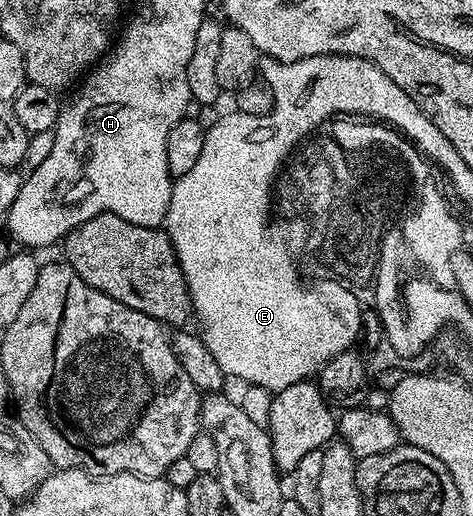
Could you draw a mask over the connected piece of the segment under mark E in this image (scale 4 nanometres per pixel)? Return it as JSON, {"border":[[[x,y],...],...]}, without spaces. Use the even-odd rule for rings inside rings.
{"border":[[[331,55],[309,57],[303,61],[262,57],[260,77],[274,89],[273,112],[257,117],[230,111],[227,117],[219,116],[214,126],[206,130],[200,159],[192,166],[192,171],[171,184],[164,228],[184,271],[193,312],[202,320],[200,336],[227,378],[235,377],[250,384],[240,396],[240,404],[248,419],[264,427],[270,423],[271,391],[313,378],[329,358],[346,349],[341,316],[322,302],[322,293],[300,289],[290,260],[280,252],[276,243],[272,243],[272,239],[268,239],[264,219],[270,177],[274,177],[282,153],[286,153],[302,133],[311,133],[312,127],[321,127],[326,113],[334,113],[334,109],[362,109],[362,112],[381,116],[383,76],[380,67],[362,57]]]}

